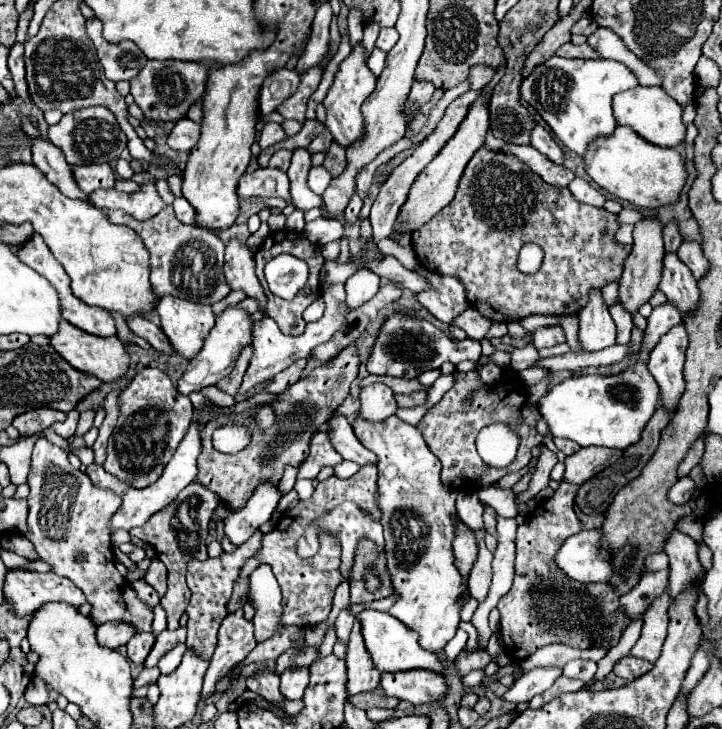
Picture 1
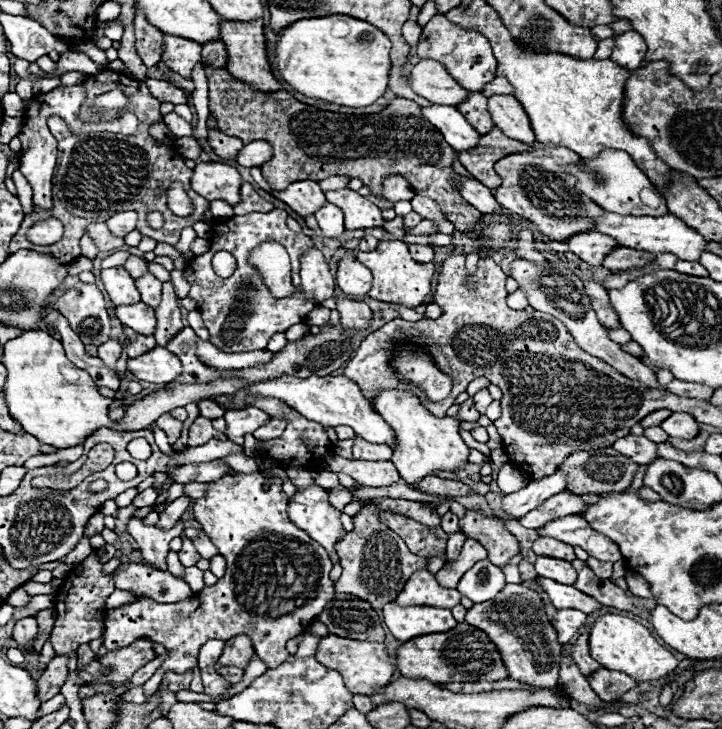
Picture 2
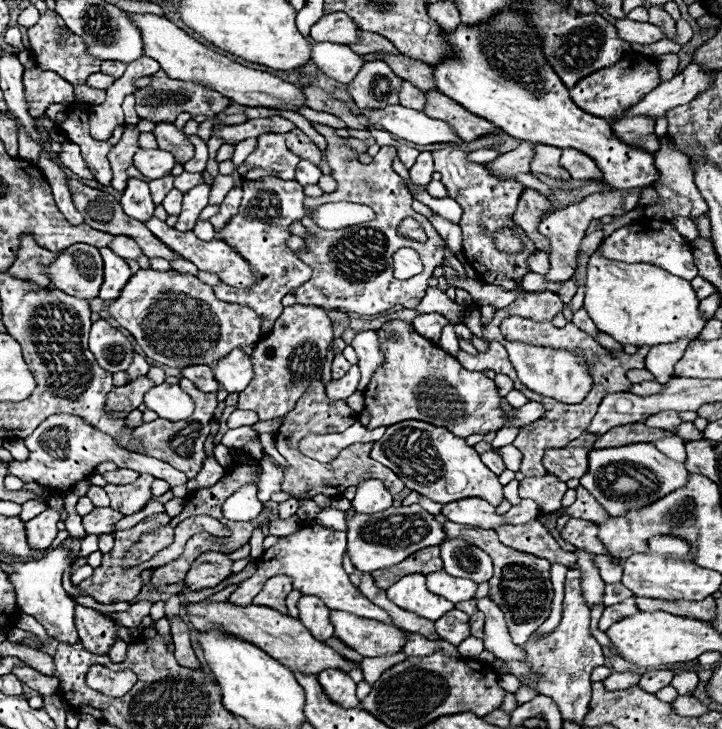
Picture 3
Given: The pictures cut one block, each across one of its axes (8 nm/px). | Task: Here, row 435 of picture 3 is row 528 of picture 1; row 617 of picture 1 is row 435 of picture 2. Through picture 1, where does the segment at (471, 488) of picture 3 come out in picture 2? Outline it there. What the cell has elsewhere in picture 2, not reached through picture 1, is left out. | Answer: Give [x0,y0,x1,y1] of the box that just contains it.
[376,390,470,484]

